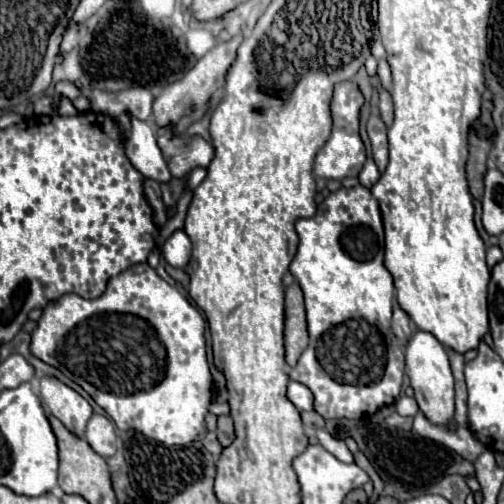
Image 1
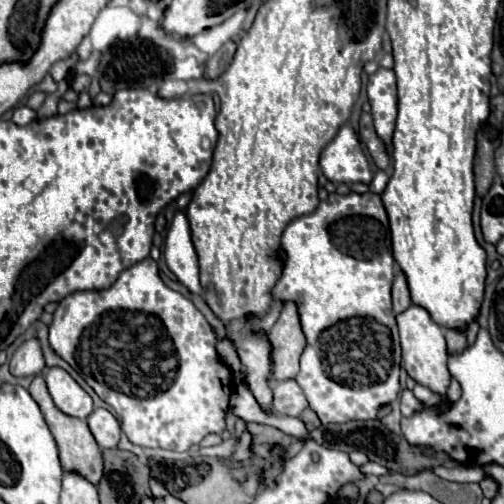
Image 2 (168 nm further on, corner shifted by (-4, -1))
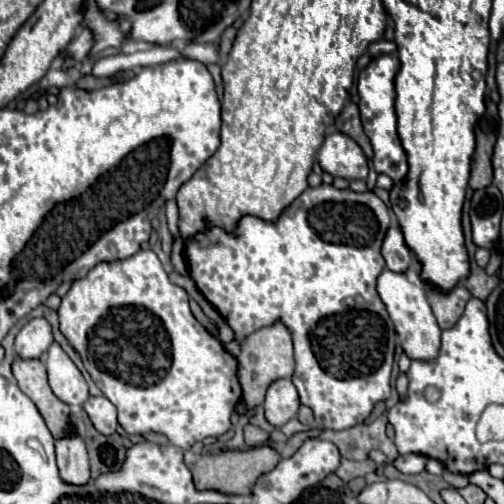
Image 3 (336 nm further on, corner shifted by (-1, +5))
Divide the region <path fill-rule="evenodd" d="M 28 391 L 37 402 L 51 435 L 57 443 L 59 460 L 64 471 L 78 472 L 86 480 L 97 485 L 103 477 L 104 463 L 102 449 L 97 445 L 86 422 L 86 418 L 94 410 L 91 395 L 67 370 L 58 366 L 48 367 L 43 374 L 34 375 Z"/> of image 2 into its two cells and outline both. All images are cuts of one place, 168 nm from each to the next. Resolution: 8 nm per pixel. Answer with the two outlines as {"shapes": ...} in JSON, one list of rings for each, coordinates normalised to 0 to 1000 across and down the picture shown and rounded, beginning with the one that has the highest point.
{"shapes":[[[[105,726],[85,738],[105,800],[121,817],[171,831],[185,817],[181,784],[127,730]]],[[[85,742],[67,744],[67,748],[63,748],[56,776],[65,794],[73,798],[81,819],[85,819],[89,837],[95,841],[95,849],[99,849],[101,863],[113,879],[113,887],[117,889],[117,913],[121,913],[127,935],[155,937],[155,940],[167,944],[171,952],[192,962],[196,952],[204,946],[204,903],[202,891],[192,883],[192,875],[188,875],[185,861],[181,861],[181,851],[177,851],[171,831],[135,825],[109,806],[97,782],[97,772],[93,770]]]]}

